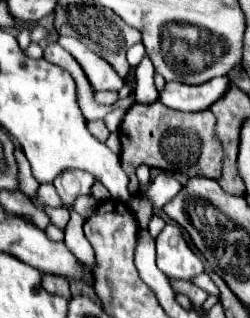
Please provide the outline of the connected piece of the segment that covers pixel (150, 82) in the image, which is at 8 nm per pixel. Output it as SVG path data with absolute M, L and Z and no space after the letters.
M144 54L142 62L136 66L136 98L142 104L152 104L158 96L158 90L154 86L154 66L148 54Z

